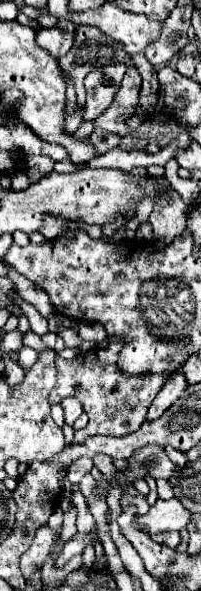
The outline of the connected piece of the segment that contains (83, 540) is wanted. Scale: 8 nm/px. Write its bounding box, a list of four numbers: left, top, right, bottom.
[54,529,100,569]

